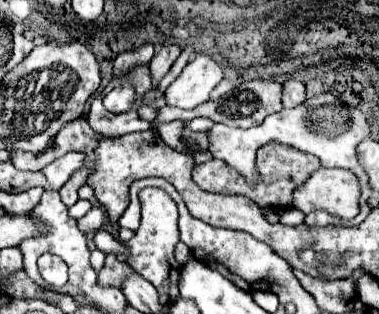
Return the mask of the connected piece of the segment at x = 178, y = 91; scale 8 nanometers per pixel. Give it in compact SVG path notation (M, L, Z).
M194 54L182 74L164 90L168 106L196 108L208 102L210 92L222 80L222 66L208 54Z

